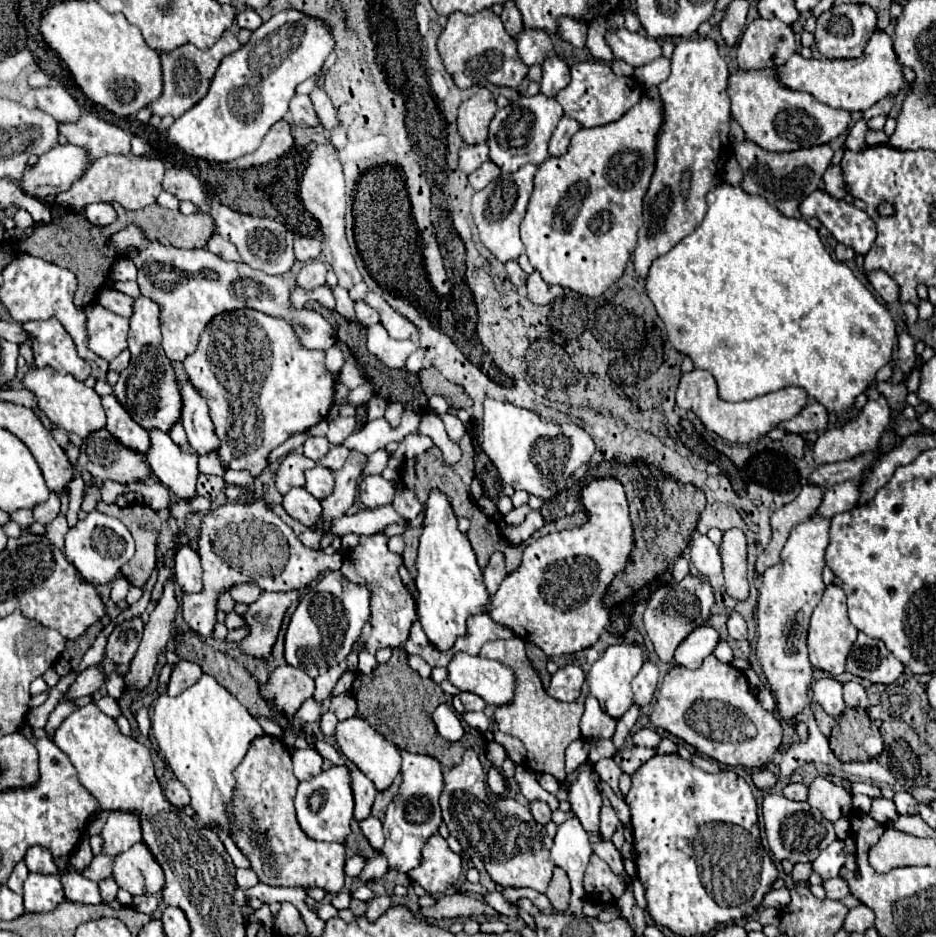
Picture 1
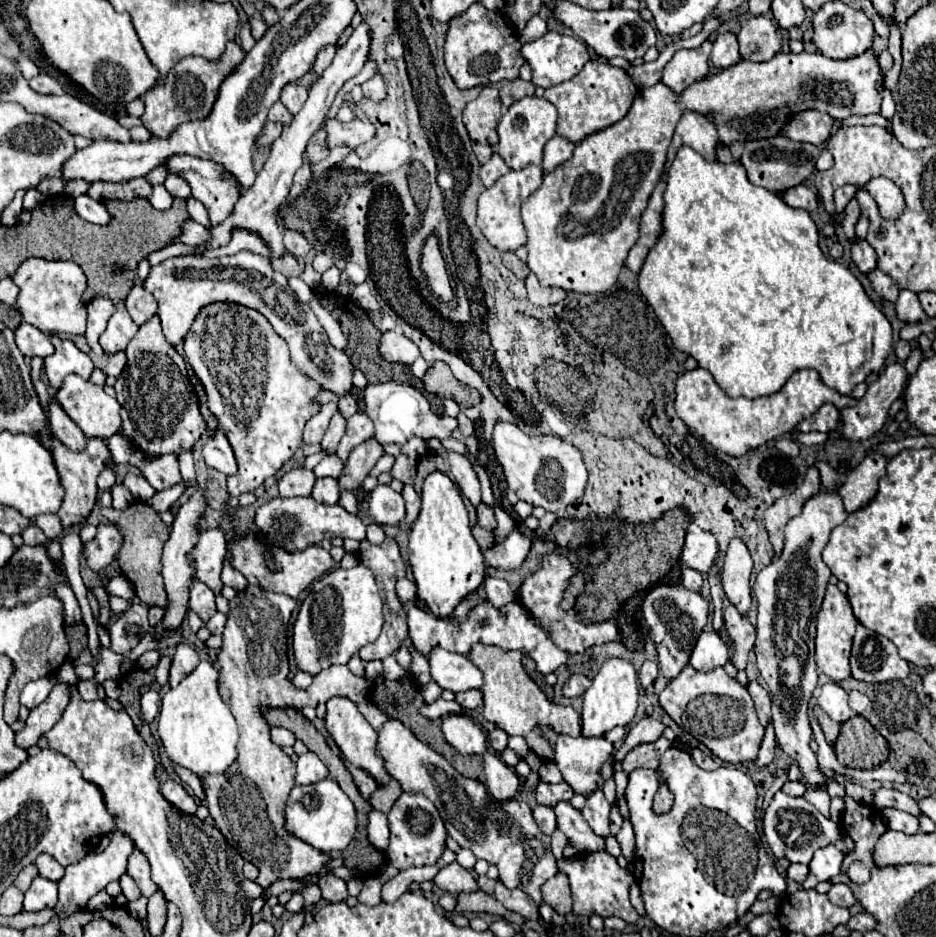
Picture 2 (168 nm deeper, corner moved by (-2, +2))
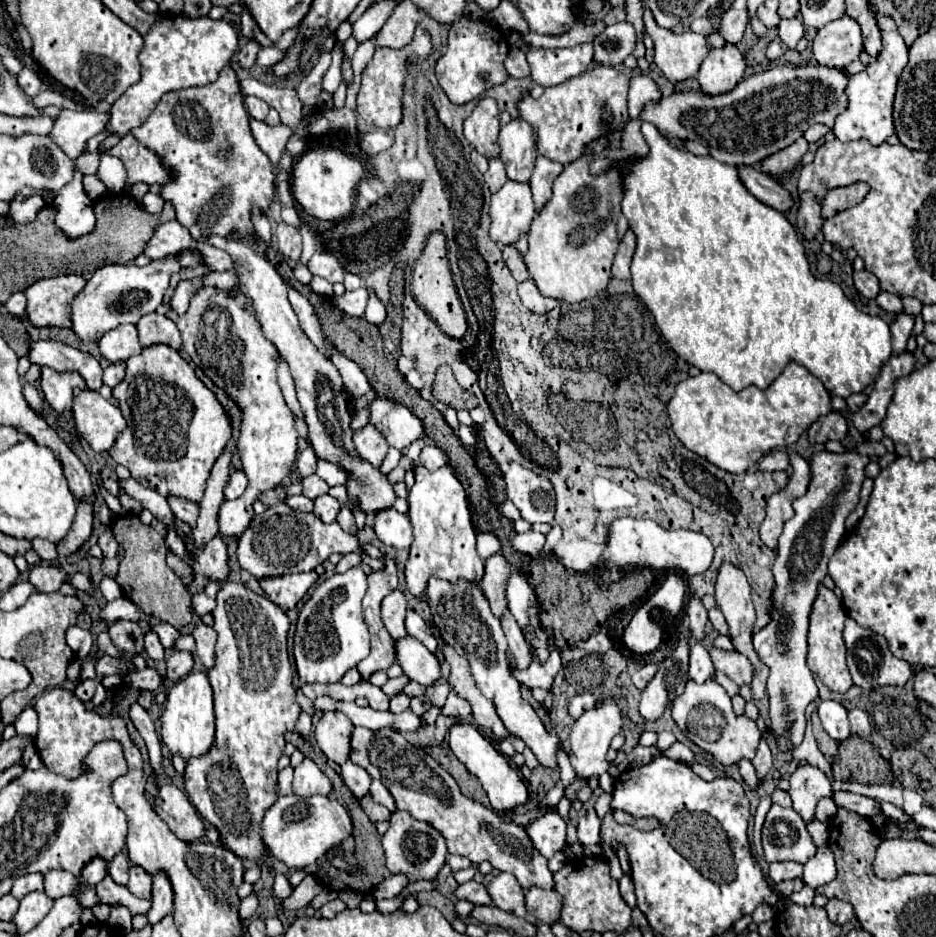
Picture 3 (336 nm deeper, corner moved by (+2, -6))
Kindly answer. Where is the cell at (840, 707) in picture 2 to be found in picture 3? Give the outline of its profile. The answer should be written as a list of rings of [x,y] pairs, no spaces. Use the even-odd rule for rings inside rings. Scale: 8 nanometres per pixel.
[[[821,701],[819,703],[819,719],[821,719],[823,729],[835,741],[843,741],[851,735],[849,721],[847,721],[847,709],[839,701]]]

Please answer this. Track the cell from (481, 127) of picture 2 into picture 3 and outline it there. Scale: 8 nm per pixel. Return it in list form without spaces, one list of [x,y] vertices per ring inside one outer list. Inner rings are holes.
[[[485,97],[479,99],[473,113],[465,119],[463,125],[465,139],[487,159],[493,159],[499,155],[499,109],[495,99]]]

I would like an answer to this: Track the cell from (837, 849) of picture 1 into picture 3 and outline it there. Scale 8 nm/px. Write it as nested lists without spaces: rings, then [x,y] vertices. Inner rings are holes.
[[[823,845],[817,849],[815,857],[811,857],[807,863],[805,863],[805,873],[803,873],[803,881],[817,889],[821,885],[827,885],[831,883],[833,879],[837,877],[837,871],[835,871],[835,859],[833,859],[833,851]]]

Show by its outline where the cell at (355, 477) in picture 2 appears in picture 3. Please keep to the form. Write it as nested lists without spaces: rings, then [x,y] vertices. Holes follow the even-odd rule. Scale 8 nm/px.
[[[365,425],[361,431],[357,431],[353,435],[353,445],[355,445],[355,457],[371,463],[373,467],[381,465],[389,449],[385,439],[381,439],[381,435],[373,431],[373,425]]]

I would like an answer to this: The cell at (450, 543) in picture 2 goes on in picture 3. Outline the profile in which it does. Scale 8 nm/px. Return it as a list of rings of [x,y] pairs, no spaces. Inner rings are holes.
[[[443,465],[437,471],[419,467],[407,501],[413,525],[413,545],[405,565],[407,589],[419,601],[427,601],[427,581],[431,575],[449,583],[457,583],[459,579],[479,583],[483,577],[483,561],[475,549],[475,527],[471,525],[467,493],[455,471],[449,465]]]

